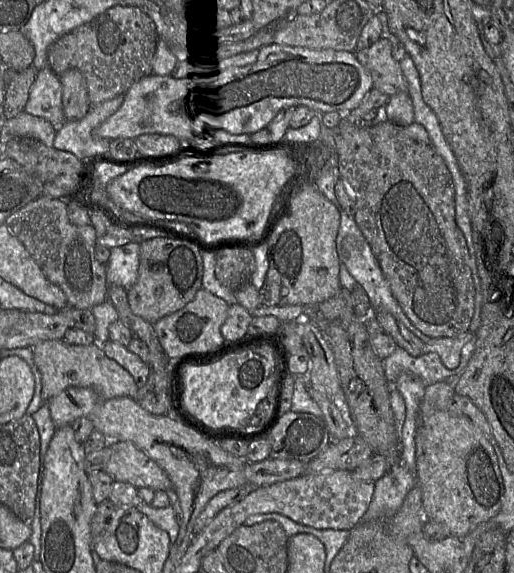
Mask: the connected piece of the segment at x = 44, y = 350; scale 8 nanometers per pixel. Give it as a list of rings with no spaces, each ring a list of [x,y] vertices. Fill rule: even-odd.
[[[47,340],[37,343],[31,349],[35,365],[41,374],[43,404],[71,386],[90,388],[104,399],[123,396],[136,399],[138,387],[131,374],[108,358],[97,342],[81,346],[69,345],[63,340]]]

